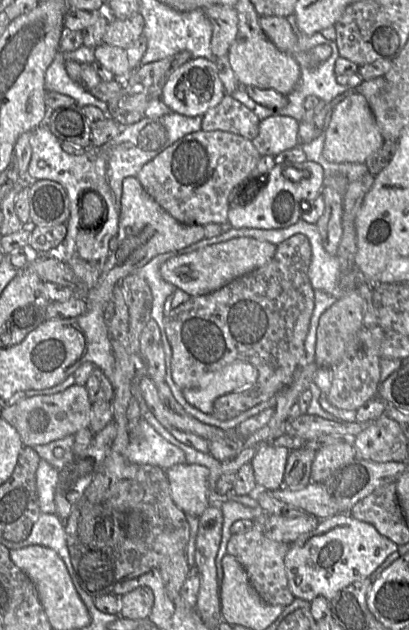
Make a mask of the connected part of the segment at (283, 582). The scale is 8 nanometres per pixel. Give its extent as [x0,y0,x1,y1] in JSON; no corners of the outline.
[227,512,295,606]

